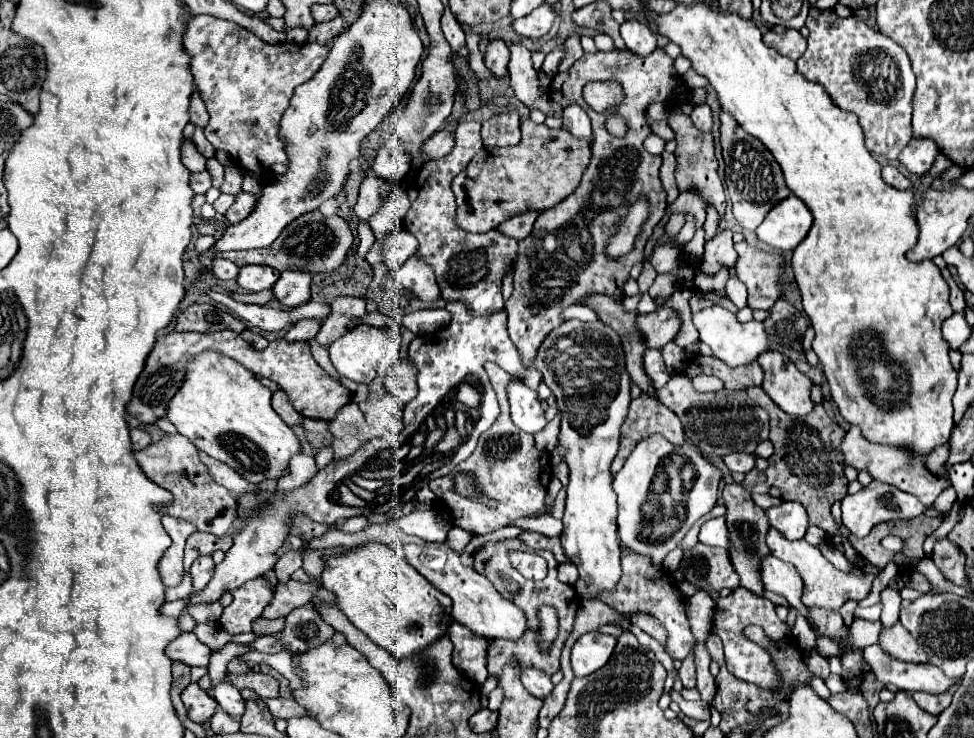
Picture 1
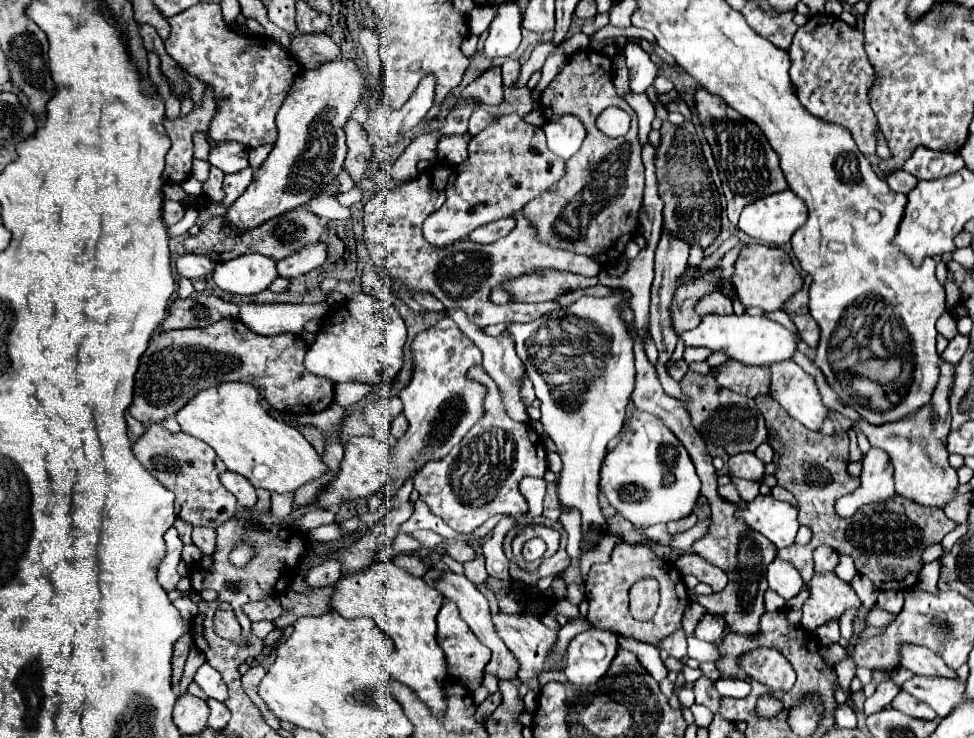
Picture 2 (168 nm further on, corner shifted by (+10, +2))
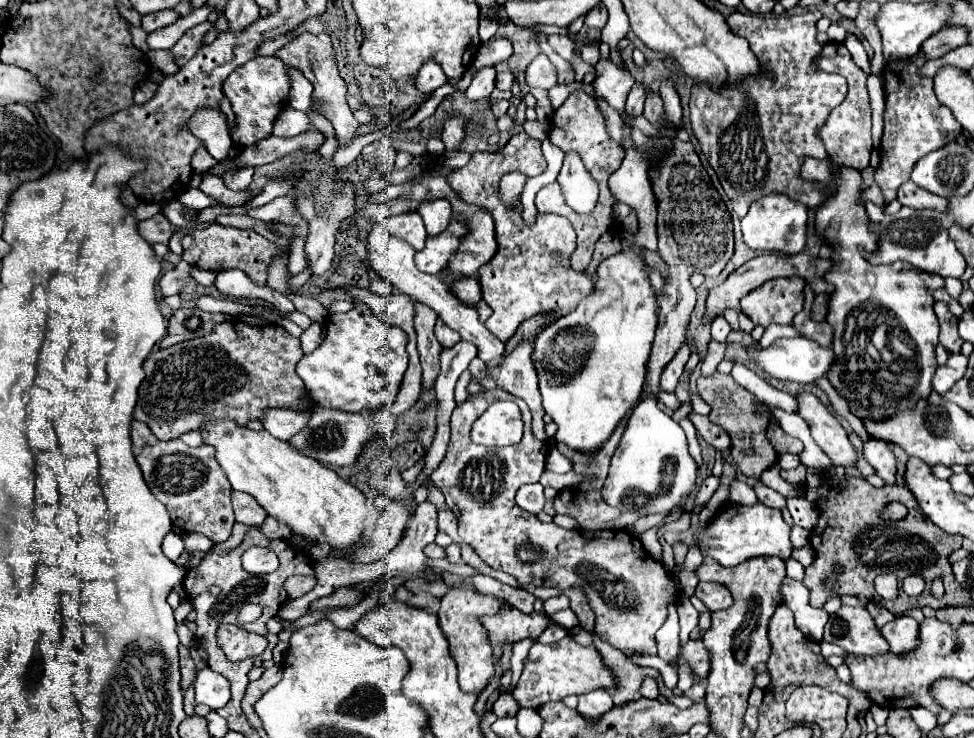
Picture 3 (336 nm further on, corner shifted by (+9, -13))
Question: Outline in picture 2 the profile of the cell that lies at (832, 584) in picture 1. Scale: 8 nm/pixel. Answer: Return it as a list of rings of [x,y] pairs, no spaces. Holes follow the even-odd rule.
[[[814,573],[808,589],[810,599],[802,607],[802,627],[808,631],[840,619],[846,609],[858,609],[862,605],[854,589],[834,573]]]

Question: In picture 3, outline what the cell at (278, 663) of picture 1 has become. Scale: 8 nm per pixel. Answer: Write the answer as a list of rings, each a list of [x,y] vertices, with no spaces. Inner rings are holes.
[[[203,668],[195,678],[195,702],[205,704],[211,710],[219,710],[229,702],[229,682],[225,676],[213,672],[211,668]]]

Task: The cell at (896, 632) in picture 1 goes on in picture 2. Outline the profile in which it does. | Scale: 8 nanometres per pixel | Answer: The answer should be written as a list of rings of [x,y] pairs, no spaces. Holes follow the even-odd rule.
[[[902,645],[902,667],[910,669],[916,675],[926,675],[926,677],[948,677],[948,679],[956,679],[956,671],[950,669],[942,657],[938,657],[936,653],[930,653],[930,649],[926,647],[918,647],[918,645]]]

